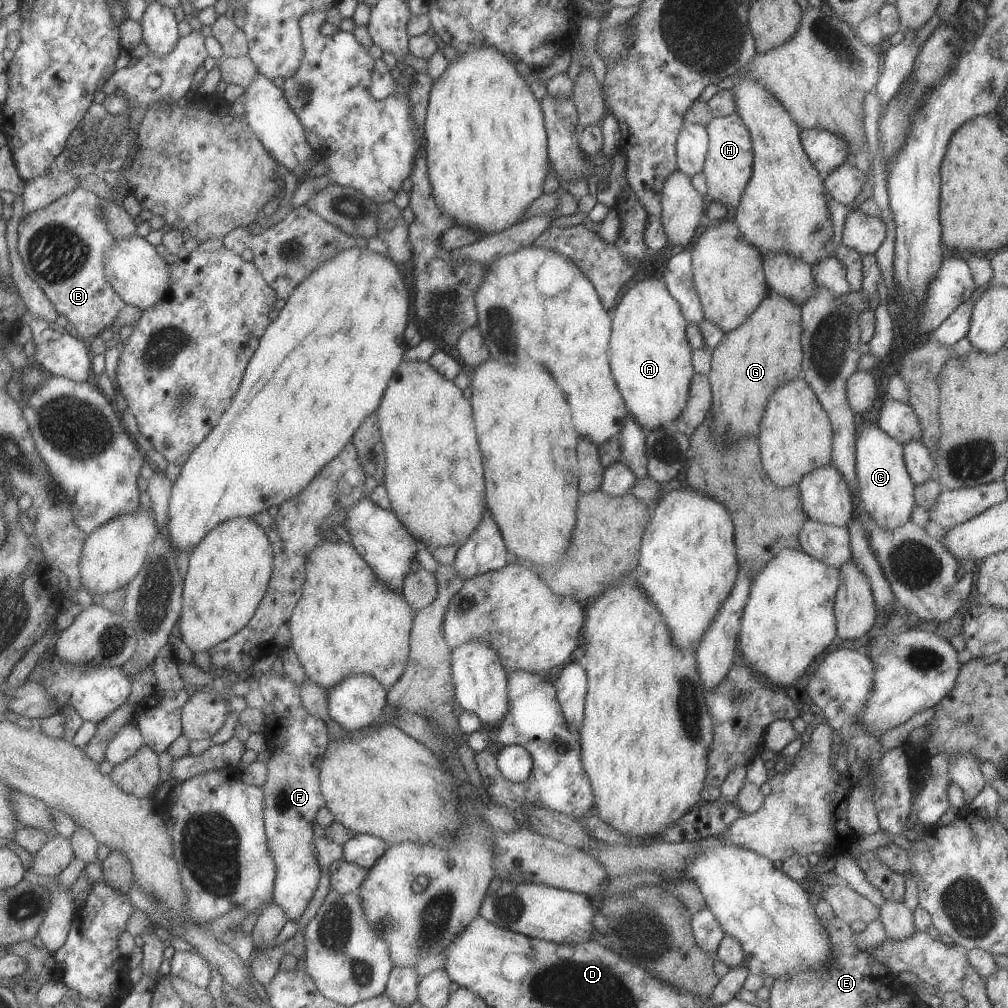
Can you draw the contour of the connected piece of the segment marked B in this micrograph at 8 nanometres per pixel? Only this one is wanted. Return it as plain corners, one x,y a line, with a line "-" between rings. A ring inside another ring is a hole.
82,187
26,214
18,224
17,247
28,276
88,342
105,328
116,328
116,318
125,306
104,272
104,258
114,242
104,216
104,200

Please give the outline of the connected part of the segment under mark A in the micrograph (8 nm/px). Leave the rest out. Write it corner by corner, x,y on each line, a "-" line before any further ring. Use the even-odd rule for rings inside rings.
656,275
626,290
616,306
609,340
612,376
624,397
629,416
645,433
672,424
682,416
694,376
692,345
686,336
689,324
679,302

